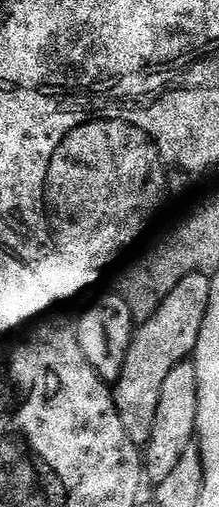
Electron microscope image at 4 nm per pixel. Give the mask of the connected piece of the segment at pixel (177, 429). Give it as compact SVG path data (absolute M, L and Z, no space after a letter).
M185 361L177 365L170 377L166 377L166 385L162 385L162 397L156 410L156 422L151 424L152 436L146 447L146 475L153 484L160 484L178 469L182 457L193 450L198 439L198 409L200 408L200 381L195 362Z

